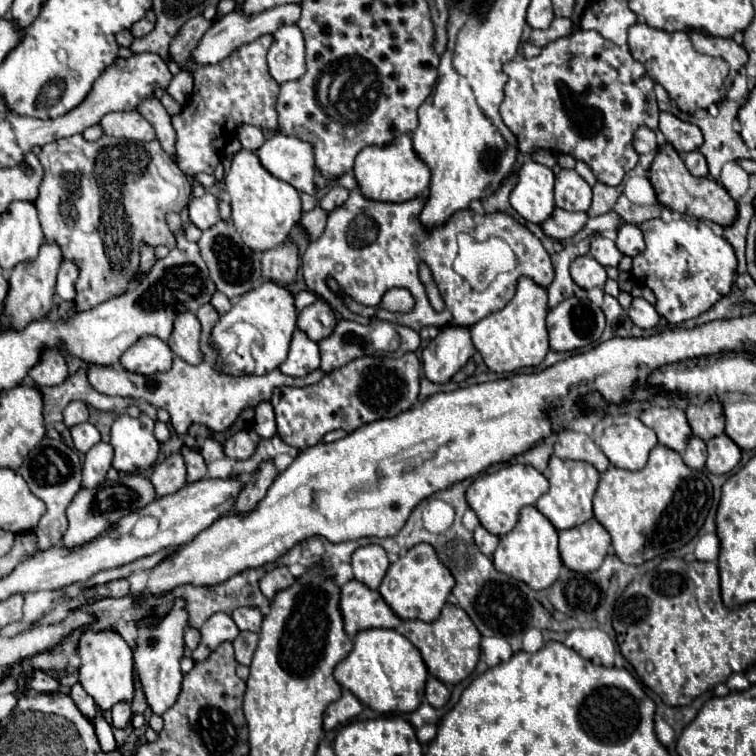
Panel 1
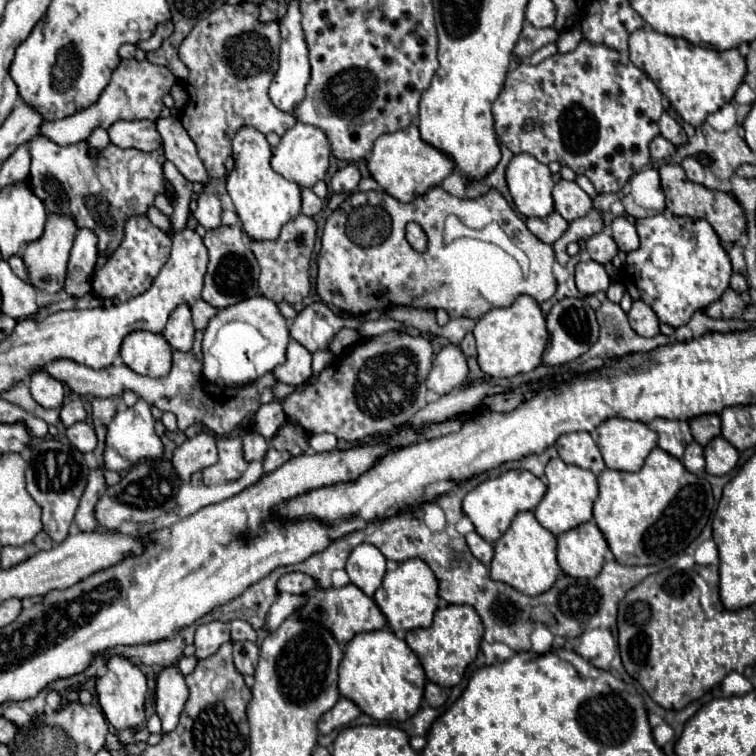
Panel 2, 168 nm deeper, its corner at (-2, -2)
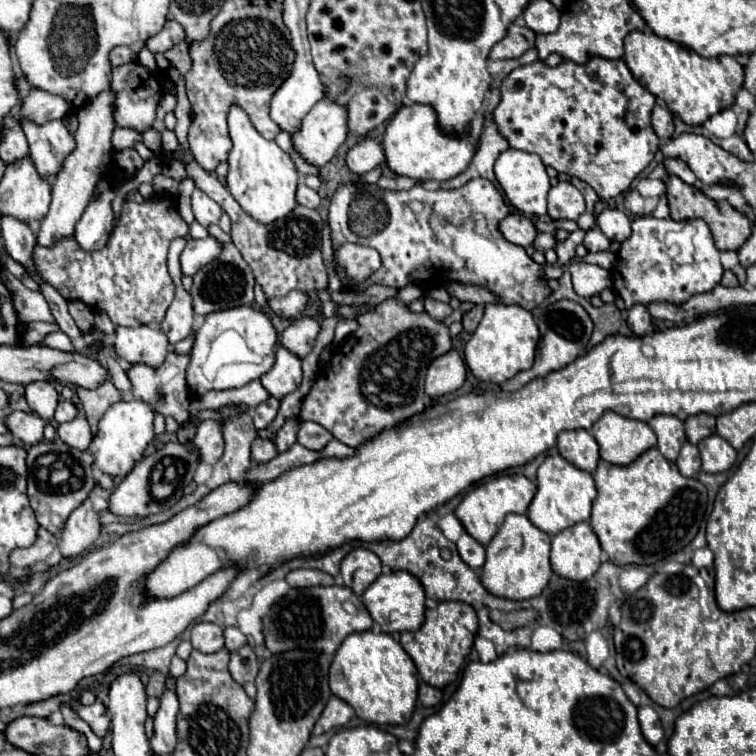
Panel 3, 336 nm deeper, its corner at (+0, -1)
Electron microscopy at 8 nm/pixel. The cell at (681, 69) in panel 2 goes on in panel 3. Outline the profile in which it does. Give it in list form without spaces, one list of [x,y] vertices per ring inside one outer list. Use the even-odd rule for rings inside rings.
[[[636,30],[624,38],[624,62],[642,86],[646,86],[656,98],[662,98],[668,108],[690,126],[700,126],[712,114],[730,108],[744,82],[744,68],[734,56],[704,58],[650,30]]]

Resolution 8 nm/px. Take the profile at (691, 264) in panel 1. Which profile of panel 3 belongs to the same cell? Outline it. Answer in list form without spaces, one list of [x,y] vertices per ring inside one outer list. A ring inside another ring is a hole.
[[[654,216],[636,218],[632,222],[632,236],[622,242],[618,260],[612,266],[614,290],[626,308],[634,304],[648,306],[650,302],[674,302],[678,306],[694,294],[710,292],[720,284],[722,274],[720,250],[714,246],[710,228],[700,218],[684,222]]]

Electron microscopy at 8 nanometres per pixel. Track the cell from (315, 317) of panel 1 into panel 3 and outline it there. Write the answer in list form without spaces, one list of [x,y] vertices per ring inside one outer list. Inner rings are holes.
[[[300,316],[290,322],[290,326],[282,332],[280,342],[298,358],[304,358],[312,352],[316,344],[316,336],[320,334],[320,322],[314,316]]]

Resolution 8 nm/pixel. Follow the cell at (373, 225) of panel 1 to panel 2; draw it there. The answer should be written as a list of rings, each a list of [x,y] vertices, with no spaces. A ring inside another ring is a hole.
[[[432,187],[410,203],[400,203],[392,195],[388,195],[388,203],[384,203],[380,191],[382,189],[352,193],[326,219],[316,283],[318,295],[324,303],[354,315],[366,315],[392,305],[408,305],[420,309],[446,309],[450,317],[480,319],[490,309],[512,305],[518,295],[530,295],[536,303],[544,303],[554,295],[556,281],[552,275],[552,245],[540,243],[528,231],[500,191],[490,189],[476,199],[458,199],[442,187]],[[448,215],[462,217],[464,223],[474,229],[498,221],[514,243],[528,255],[528,277],[520,275],[516,281],[496,281],[494,271],[488,271],[490,267],[484,267],[486,271],[482,271],[478,261],[454,261],[454,257],[442,257],[442,231]],[[410,221],[418,221],[428,237],[428,245],[420,253],[406,241],[406,225]]]

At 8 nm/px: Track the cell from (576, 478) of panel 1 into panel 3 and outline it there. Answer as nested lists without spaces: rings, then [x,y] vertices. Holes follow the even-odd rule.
[[[560,454],[546,456],[546,460],[538,468],[538,492],[528,508],[528,518],[542,532],[554,536],[564,528],[588,520],[594,498],[596,498],[596,486],[592,474],[572,466]]]

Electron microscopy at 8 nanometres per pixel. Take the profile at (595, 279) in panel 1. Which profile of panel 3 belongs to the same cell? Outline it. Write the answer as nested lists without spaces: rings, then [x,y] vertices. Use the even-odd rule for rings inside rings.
[[[570,264],[568,270],[572,274],[572,284],[578,296],[590,298],[600,294],[604,288],[612,286],[612,274],[596,264]]]

